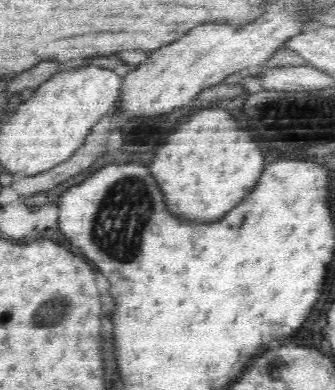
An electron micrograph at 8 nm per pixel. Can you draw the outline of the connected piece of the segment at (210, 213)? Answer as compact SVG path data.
M211 104L185 118L175 132L155 150L151 175L167 194L169 210L187 212L195 220L215 220L227 208L235 208L255 188L265 168L265 154L255 136L237 122L221 104Z

